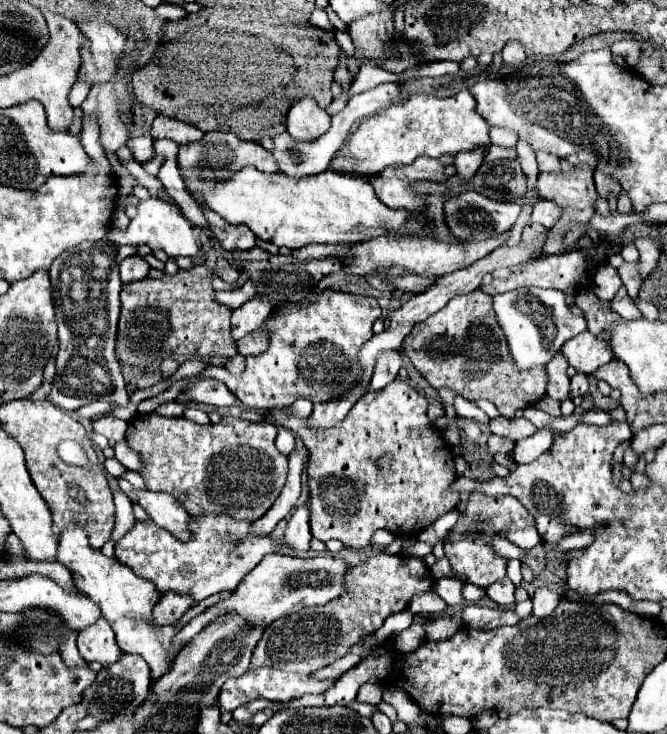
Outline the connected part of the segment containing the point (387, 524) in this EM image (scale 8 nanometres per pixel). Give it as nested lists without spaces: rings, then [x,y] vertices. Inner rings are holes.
[[[392,381],[380,391],[368,391],[362,399],[350,409],[346,419],[326,433],[314,433],[306,429],[306,419],[290,417],[282,409],[270,409],[268,415],[274,421],[280,421],[290,431],[298,433],[310,453],[306,473],[310,485],[310,531],[314,539],[330,541],[340,539],[346,547],[362,549],[370,545],[374,531],[388,529],[394,535],[412,535],[424,531],[440,515],[452,511],[458,505],[458,493],[450,493],[448,487],[456,479],[454,457],[450,445],[446,445],[432,429],[430,419],[426,417],[428,401],[406,381]],[[388,455],[390,465],[380,467],[378,459]]]

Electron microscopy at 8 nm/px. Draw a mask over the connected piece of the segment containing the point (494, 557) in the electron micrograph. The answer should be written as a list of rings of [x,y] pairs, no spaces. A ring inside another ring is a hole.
[[[472,493],[470,501],[466,503],[464,517],[460,517],[458,525],[448,533],[444,541],[444,551],[450,561],[450,567],[458,577],[464,577],[468,583],[474,583],[478,587],[484,587],[500,581],[506,575],[506,559],[500,557],[490,549],[490,541],[494,535],[498,535],[504,529],[516,531],[526,529],[534,525],[534,517],[522,507],[522,503],[510,495],[498,495],[498,497],[482,497],[480,493]]]

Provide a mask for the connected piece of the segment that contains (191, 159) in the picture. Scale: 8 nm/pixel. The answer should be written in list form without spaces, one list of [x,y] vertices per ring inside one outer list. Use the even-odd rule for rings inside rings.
[[[220,131],[204,133],[204,137],[200,141],[190,143],[186,147],[180,147],[180,153],[178,153],[178,167],[180,167],[180,175],[184,179],[186,177],[200,177],[200,179],[226,181],[236,171],[240,171],[240,169],[244,169],[248,165],[252,165],[252,167],[256,167],[256,169],[260,169],[264,173],[280,173],[280,167],[274,161],[272,153],[268,153],[262,145],[242,141],[232,133],[220,133]]]

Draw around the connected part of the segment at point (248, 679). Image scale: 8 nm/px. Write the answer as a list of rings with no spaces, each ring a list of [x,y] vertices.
[[[260,667],[260,669],[248,669],[242,677],[238,679],[228,679],[218,695],[220,701],[220,711],[234,711],[240,705],[246,705],[254,699],[268,699],[268,701],[276,701],[276,703],[286,703],[290,699],[302,697],[306,693],[324,693],[330,685],[334,685],[336,679],[330,681],[318,681],[312,679],[310,675],[300,675],[300,673],[284,673],[280,669],[272,669],[272,667]]]

